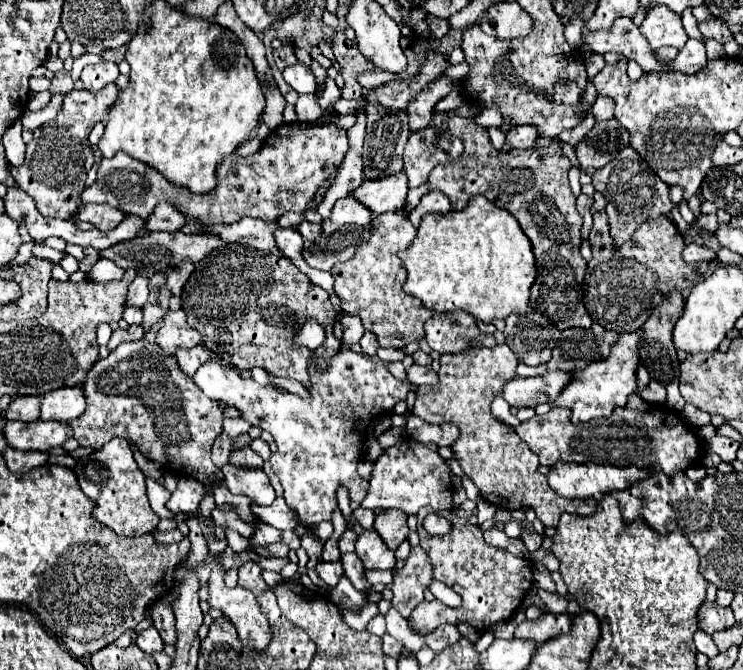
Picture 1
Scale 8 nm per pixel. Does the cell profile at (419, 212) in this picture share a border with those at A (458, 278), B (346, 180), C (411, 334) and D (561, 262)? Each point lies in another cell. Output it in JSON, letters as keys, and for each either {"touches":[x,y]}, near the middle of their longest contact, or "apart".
{"A":{"touches":[432,213]},"B":"apart","C":{"touches":[411,223]},"D":{"touches":[430,191]}}

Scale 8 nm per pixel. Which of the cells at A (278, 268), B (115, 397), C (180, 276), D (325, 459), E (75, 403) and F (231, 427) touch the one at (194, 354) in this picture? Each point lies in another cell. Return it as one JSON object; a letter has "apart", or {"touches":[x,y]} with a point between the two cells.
{"A":{"touches":[207,348]},"B":{"touches":[180,367]},"C":"apart","D":{"touches":[200,365]},"E":"apart","F":"apart"}

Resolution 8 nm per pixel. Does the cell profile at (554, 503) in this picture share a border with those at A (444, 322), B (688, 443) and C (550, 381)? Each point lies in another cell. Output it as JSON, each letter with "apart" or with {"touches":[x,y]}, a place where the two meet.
{"A":{"touches":[453,353]},"B":{"touches":[527,445]},"C":{"touches":[505,383]}}

